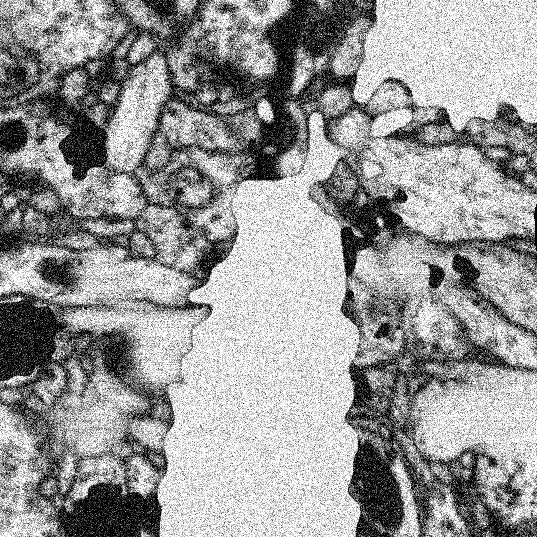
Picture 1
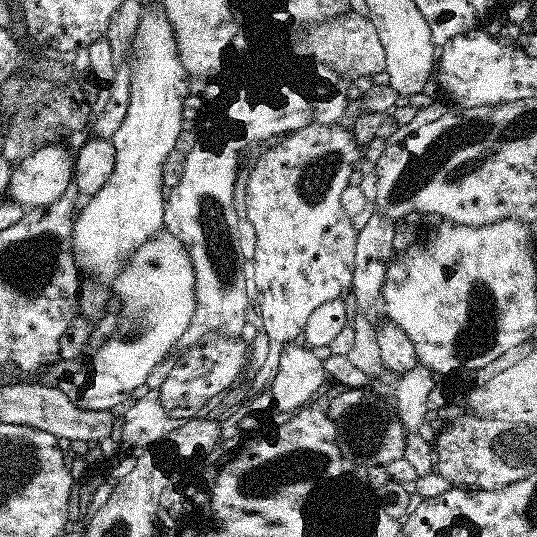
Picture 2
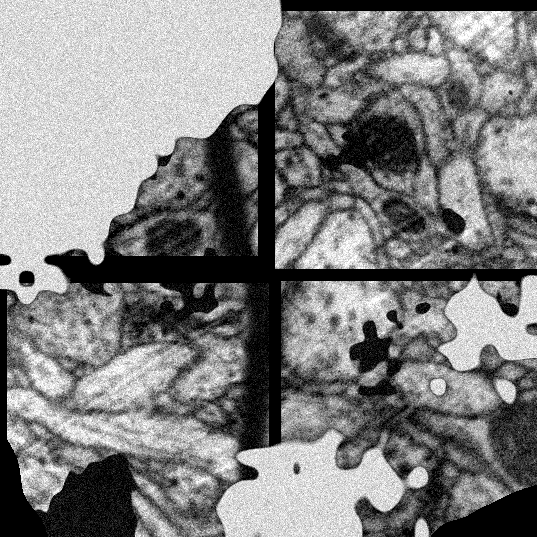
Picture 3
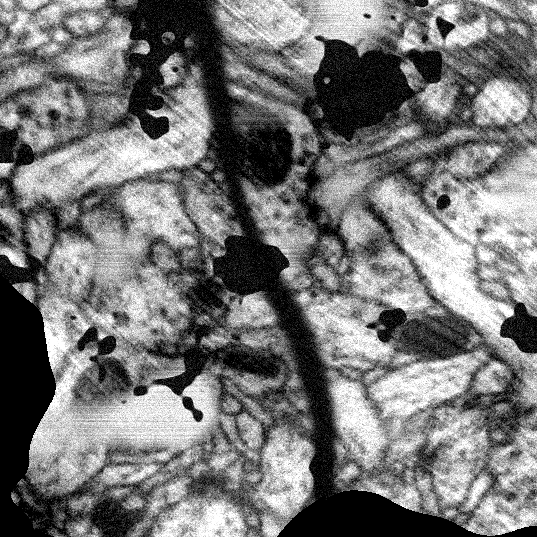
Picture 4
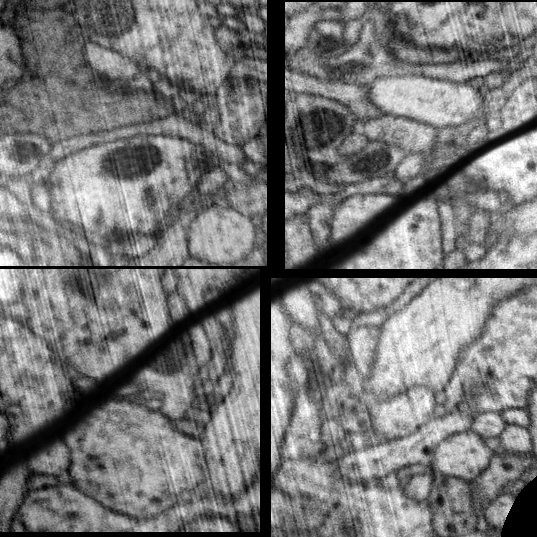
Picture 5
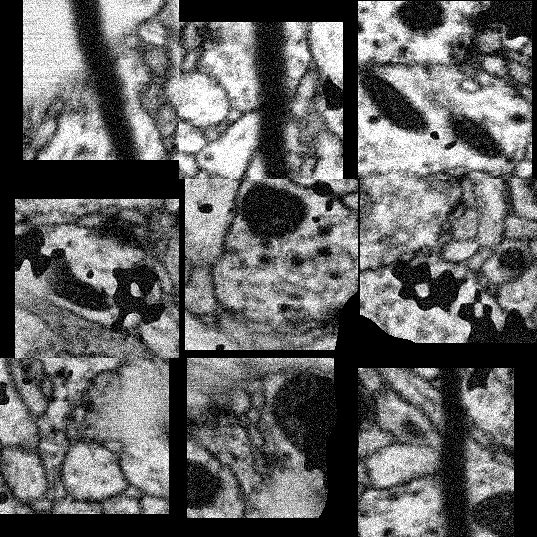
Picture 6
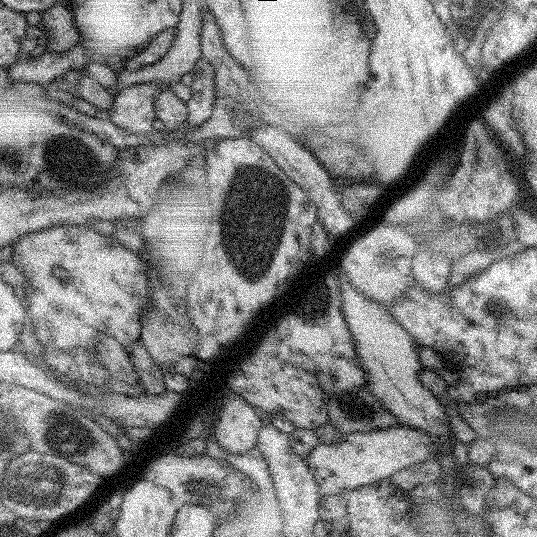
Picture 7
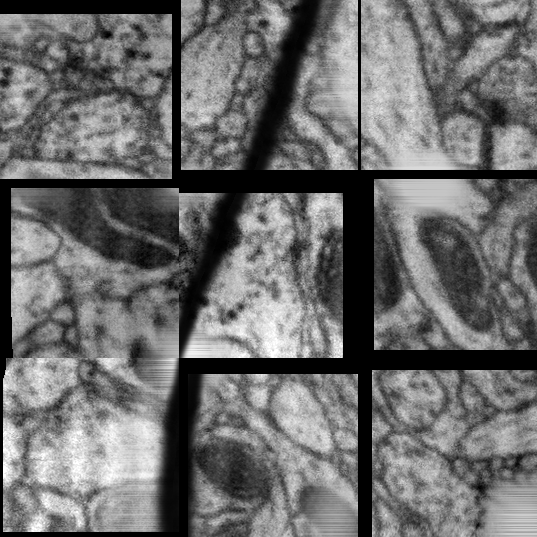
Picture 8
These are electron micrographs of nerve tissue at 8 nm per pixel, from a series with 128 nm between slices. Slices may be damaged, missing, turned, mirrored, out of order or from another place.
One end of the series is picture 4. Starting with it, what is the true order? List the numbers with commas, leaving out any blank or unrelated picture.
4, 7, 1, 8, 2, 6, 3, 5

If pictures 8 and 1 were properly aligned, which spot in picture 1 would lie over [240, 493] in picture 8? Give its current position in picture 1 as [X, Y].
[103, 355]

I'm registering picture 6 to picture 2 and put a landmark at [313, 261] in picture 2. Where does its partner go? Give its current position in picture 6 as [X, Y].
[233, 50]

